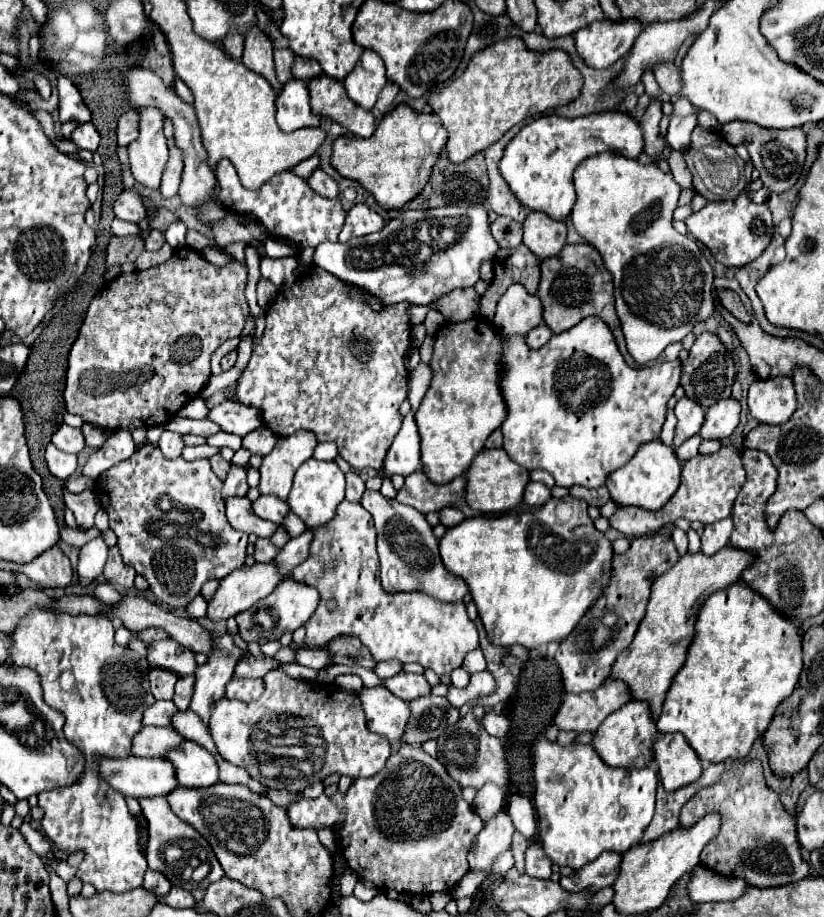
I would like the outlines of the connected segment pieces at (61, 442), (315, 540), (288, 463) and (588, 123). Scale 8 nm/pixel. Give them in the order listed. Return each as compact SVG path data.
M62 424L58 428L58 432L52 436L52 442L64 450L64 452L72 452L72 454L78 454L86 444L84 444L84 436L82 436L82 430L80 428L70 428L66 424Z
M344 500L328 524L312 528L310 554L294 568L292 578L320 592L320 604L304 624L308 648L322 648L334 638L354 636L368 646L378 662L392 658L404 664L418 662L438 676L462 666L464 656L478 648L478 630L468 618L464 602L444 604L422 592L384 592L380 586L376 528L370 512L360 502Z
M308 430L294 432L278 440L274 450L264 456L260 470L260 494L272 494L286 500L292 488L294 472L300 464L312 458L316 448L316 436Z
M606 110L572 120L560 116L542 116L526 124L516 138L510 140L498 168L522 206L544 212L552 220L564 220L572 212L576 200L572 184L574 168L584 158L600 152L638 158L644 152L644 138L636 118L620 110Z

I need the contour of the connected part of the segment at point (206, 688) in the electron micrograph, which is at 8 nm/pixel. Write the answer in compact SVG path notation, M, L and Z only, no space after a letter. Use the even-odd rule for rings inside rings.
M224 632L212 640L212 654L208 662L196 668L196 688L190 702L190 710L204 722L210 720L210 706L224 698L224 686L232 678L236 664L242 658L242 650L234 644L234 636Z

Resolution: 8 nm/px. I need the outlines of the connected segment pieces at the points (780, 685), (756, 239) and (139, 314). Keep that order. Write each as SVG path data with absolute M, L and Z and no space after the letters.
M736 582L724 590L708 596L696 618L696 632L684 666L674 676L664 700L662 714L656 722L660 734L680 732L696 750L702 762L724 762L728 758L748 756L752 742L760 738L772 722L778 704L792 694L802 670L802 648L798 626L780 616L768 600L758 596L752 588Z
M740 196L736 200L726 200L726 202L708 202L700 212L690 214L686 220L688 232L702 242L712 256L732 268L742 268L756 260L764 250L768 248L774 232L772 224L772 214L766 204L754 204L748 200L748 196Z
M178 248L172 258L160 266L120 274L100 290L86 312L80 336L70 354L66 408L82 416L84 422L106 430L136 430L166 424L188 400L196 398L210 378L210 358L228 338L240 336L250 314L244 288L246 264L228 262L224 266L208 264L194 248Z

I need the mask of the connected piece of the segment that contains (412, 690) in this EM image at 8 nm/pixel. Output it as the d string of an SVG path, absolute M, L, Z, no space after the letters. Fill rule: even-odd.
M402 672L398 676L392 676L392 678L382 680L382 686L388 688L394 696L398 696L398 698L402 698L406 702L410 702L410 700L414 700L418 696L430 694L430 684L420 674Z

